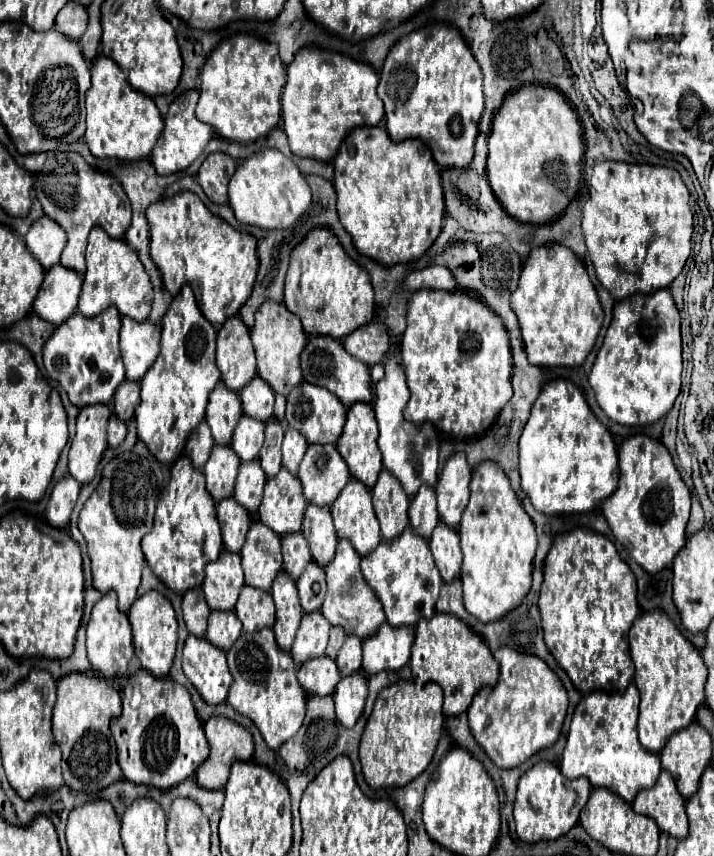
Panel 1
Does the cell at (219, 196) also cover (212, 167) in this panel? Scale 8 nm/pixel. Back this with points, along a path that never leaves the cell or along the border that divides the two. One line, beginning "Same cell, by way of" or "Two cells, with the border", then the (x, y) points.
Same cell, by way of (217, 182)

